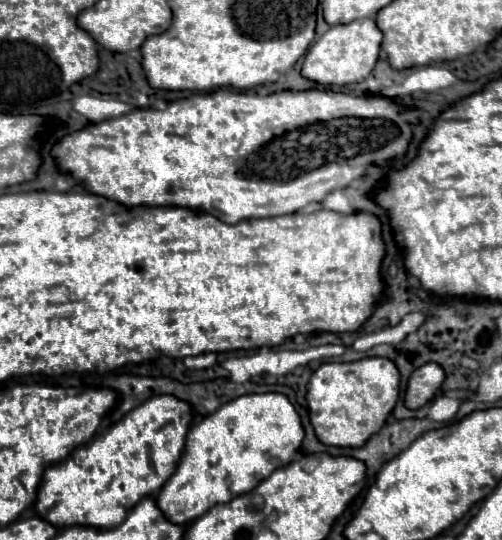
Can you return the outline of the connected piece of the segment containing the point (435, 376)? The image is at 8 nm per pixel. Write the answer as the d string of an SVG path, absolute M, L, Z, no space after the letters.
M429 362L425 366L419 366L411 374L409 384L407 384L407 392L405 392L407 408L417 410L425 406L435 396L435 392L441 388L443 380L445 380L445 372L439 364Z

